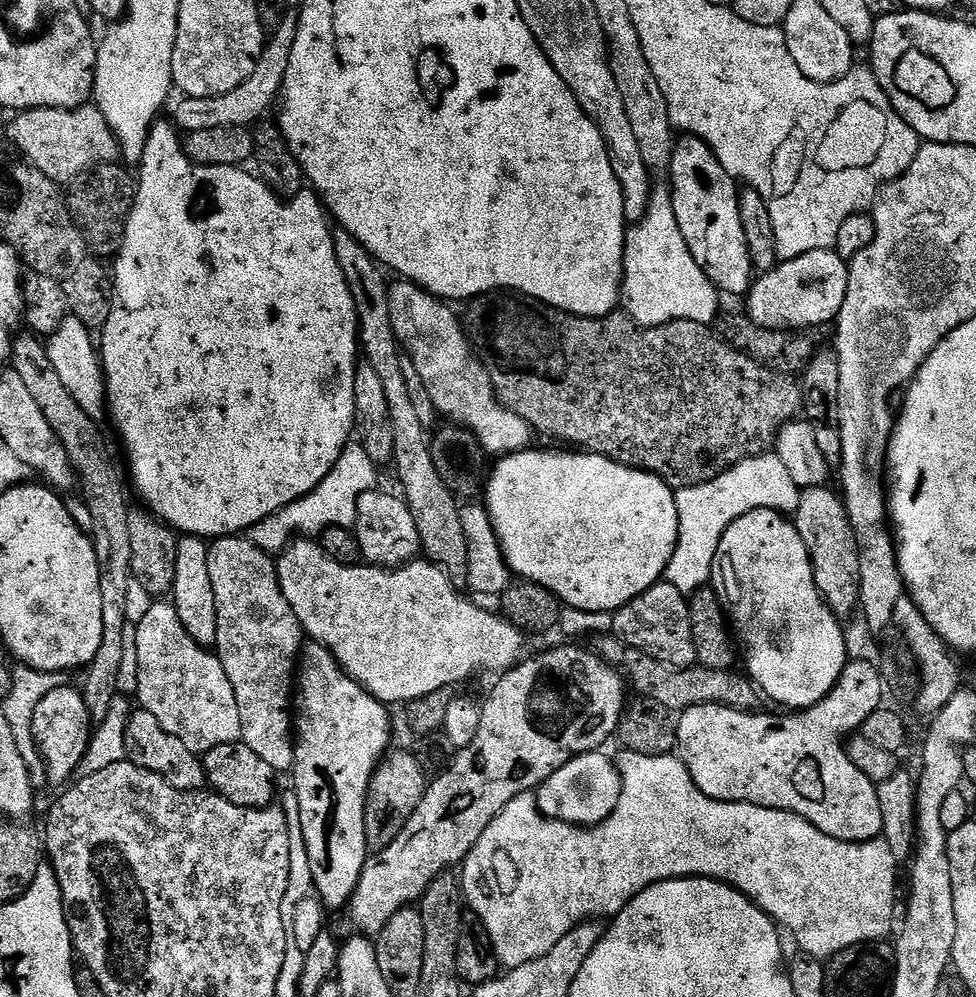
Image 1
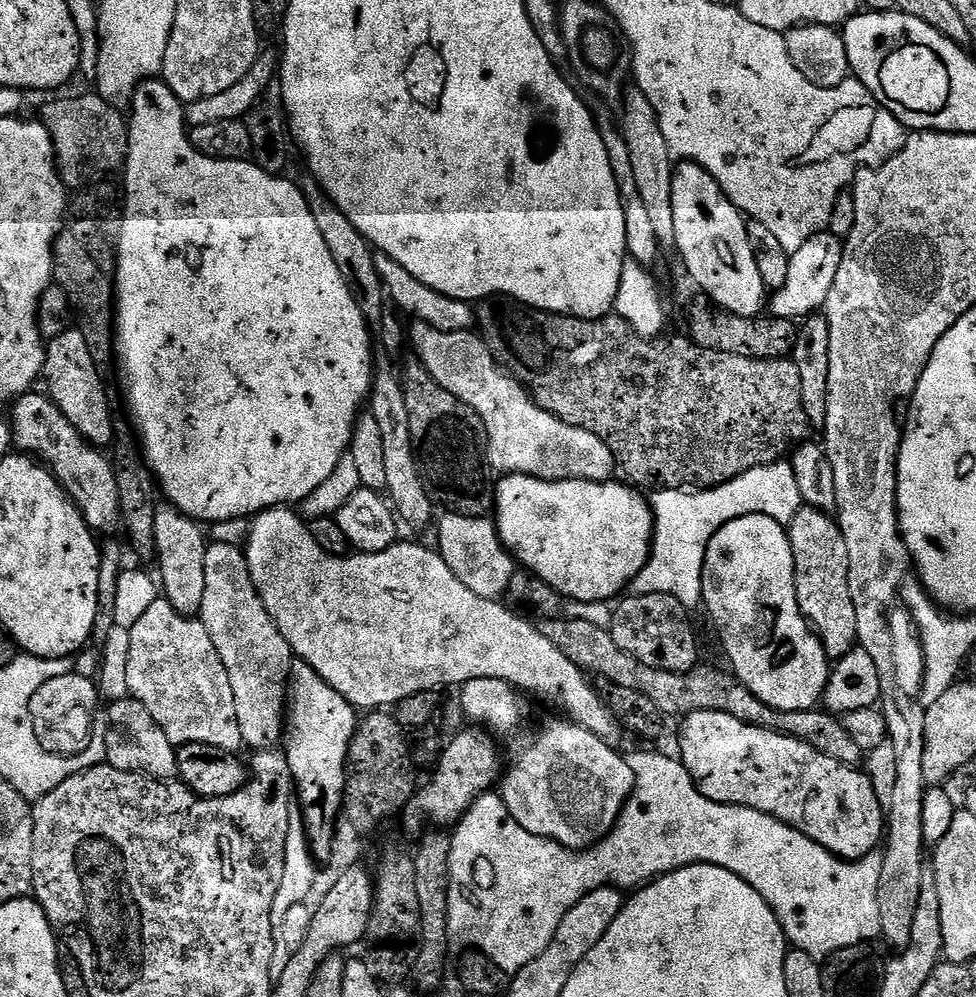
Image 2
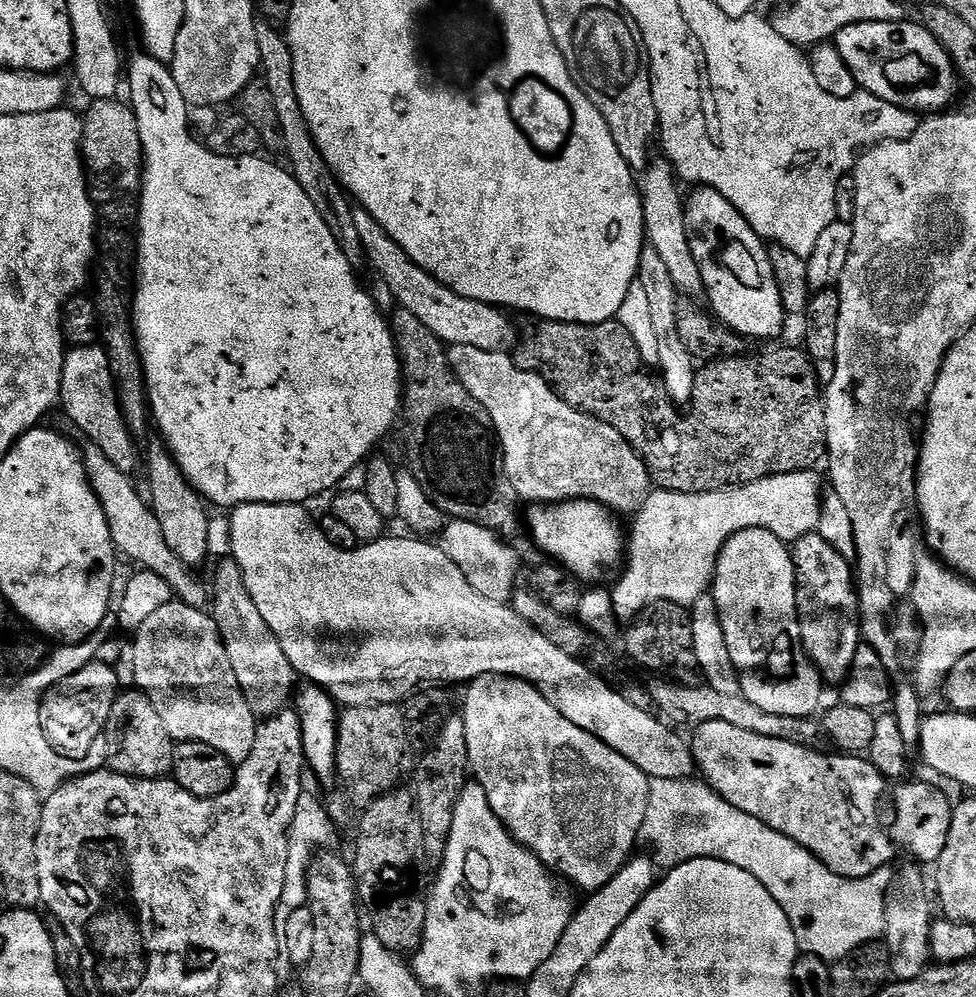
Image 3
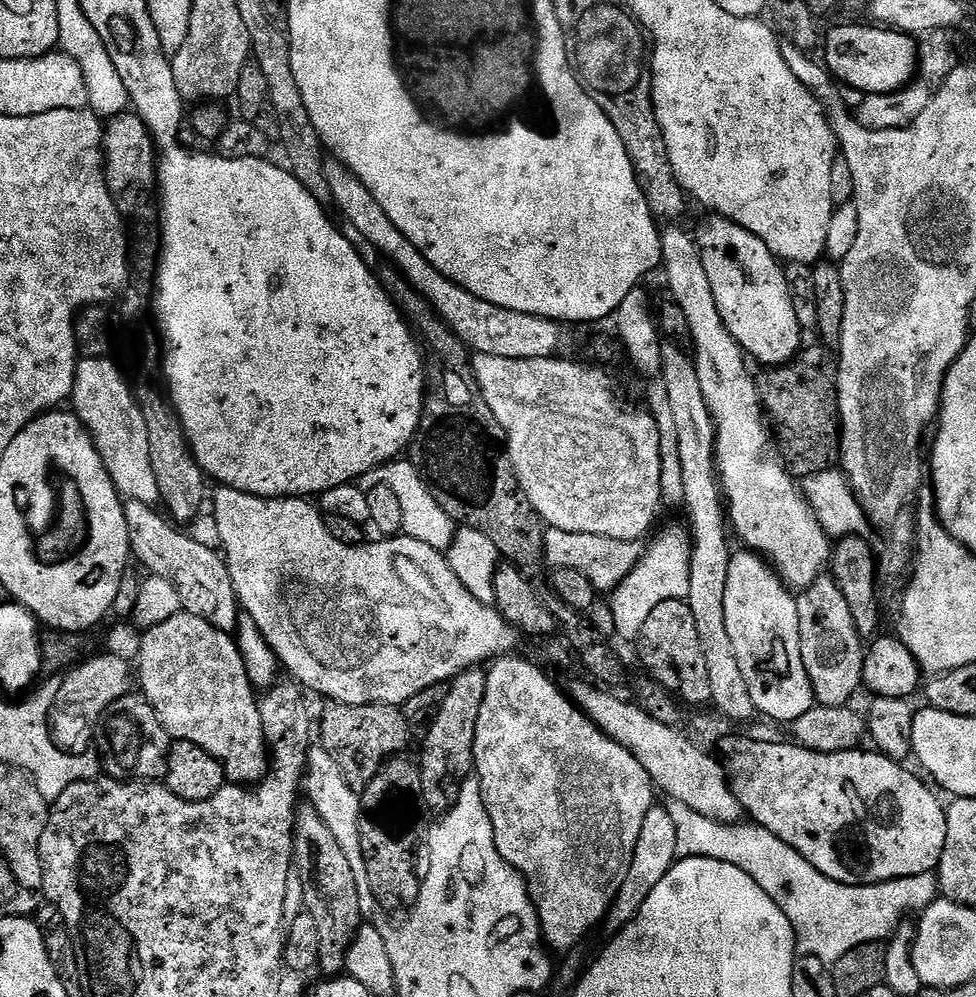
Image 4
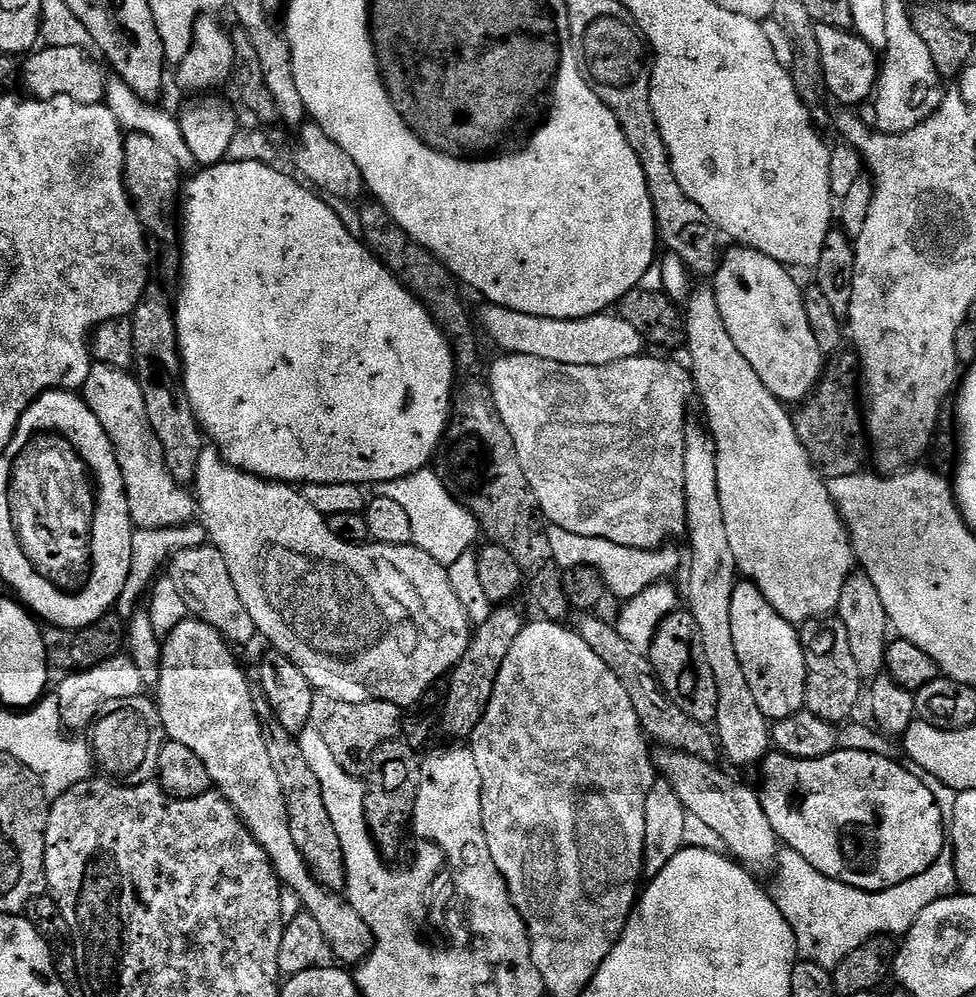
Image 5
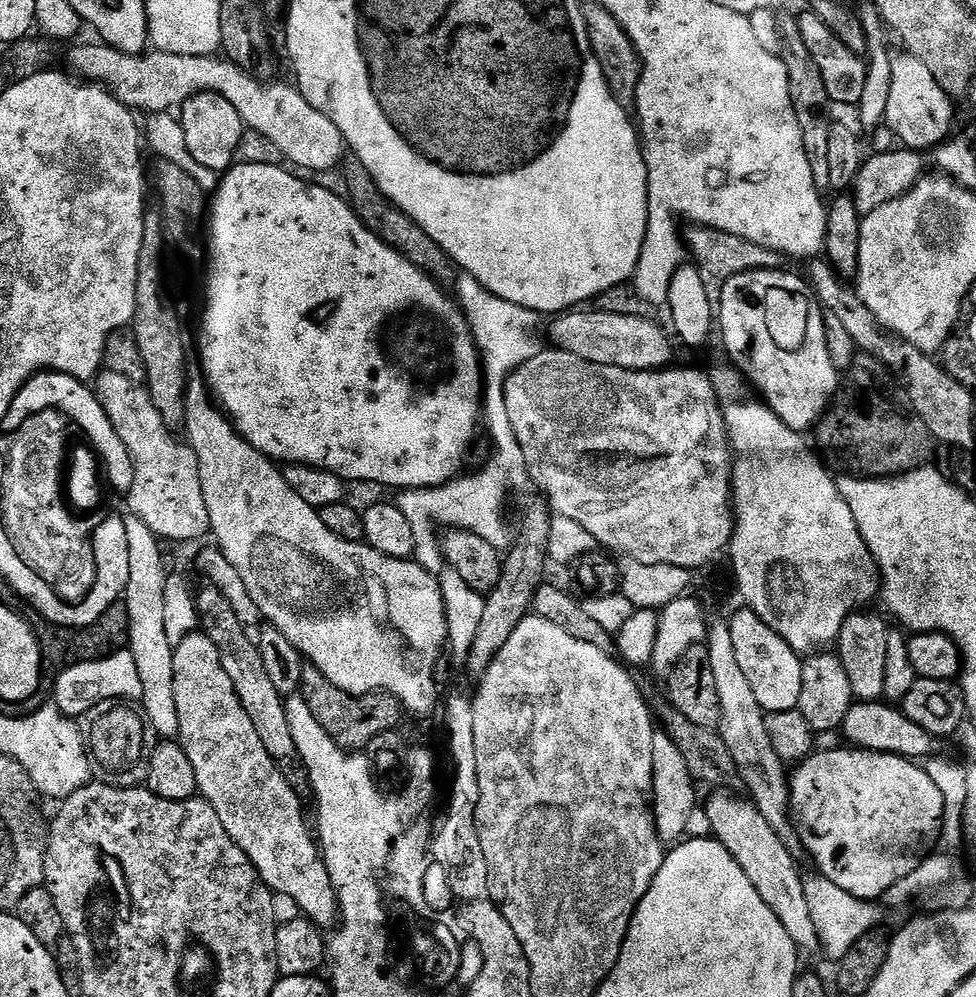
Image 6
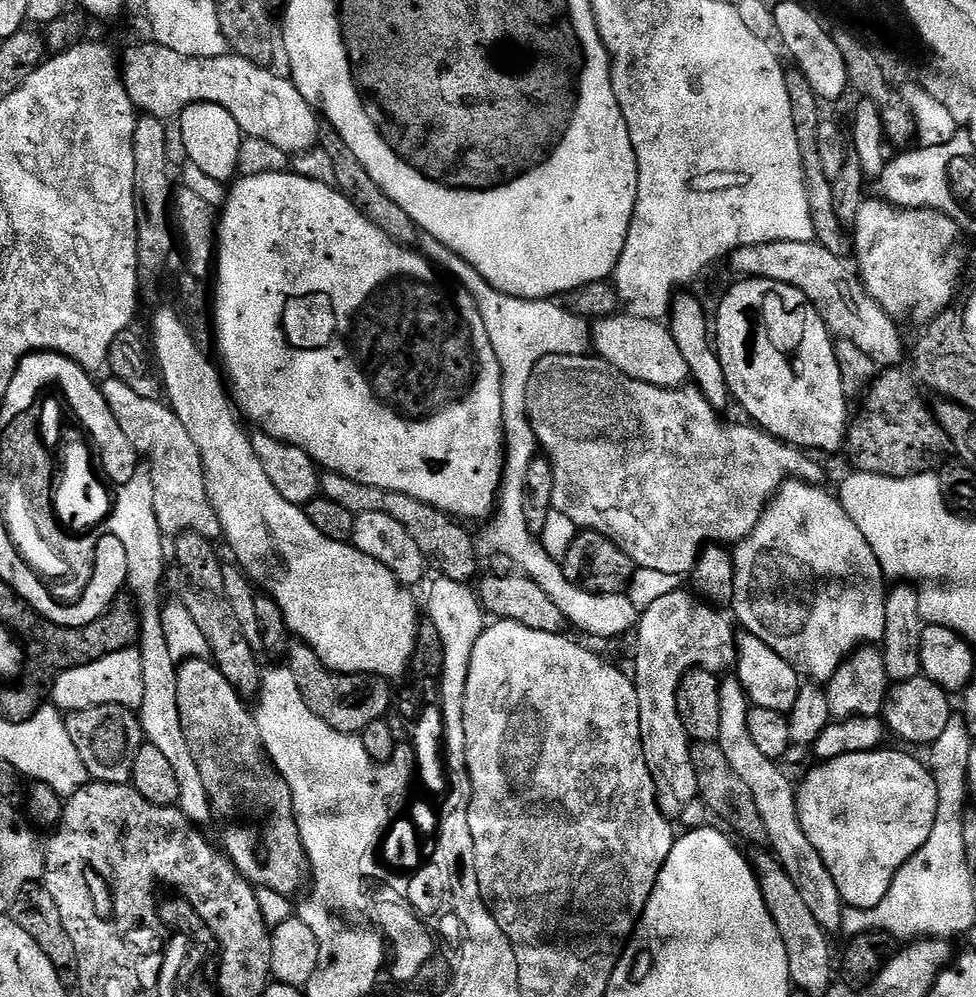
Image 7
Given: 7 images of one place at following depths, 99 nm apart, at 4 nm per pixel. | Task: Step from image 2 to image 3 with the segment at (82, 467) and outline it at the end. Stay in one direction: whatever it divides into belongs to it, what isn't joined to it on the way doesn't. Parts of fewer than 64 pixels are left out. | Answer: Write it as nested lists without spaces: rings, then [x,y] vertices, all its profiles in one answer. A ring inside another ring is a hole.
[[[85,443],[82,448],[84,457],[84,469],[88,475],[90,486],[94,494],[104,507],[106,522],[110,526],[110,538],[117,553],[128,560],[133,560],[145,572],[158,574],[158,578],[166,578],[166,582],[172,587],[172,595],[179,603],[195,608],[204,608],[209,603],[210,592],[202,581],[196,577],[197,573],[170,550],[166,538],[162,535],[162,526],[158,526],[158,518],[152,512],[151,503],[132,485],[133,477],[129,473],[118,470],[98,446]]]

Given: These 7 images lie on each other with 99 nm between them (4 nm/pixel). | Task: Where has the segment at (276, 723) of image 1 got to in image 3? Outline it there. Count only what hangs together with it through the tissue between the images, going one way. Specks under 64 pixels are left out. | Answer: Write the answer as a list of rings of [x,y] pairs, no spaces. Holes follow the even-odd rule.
[[[224,558],[217,564],[220,565],[216,568],[212,584],[210,580],[210,612],[224,640],[230,666],[234,666],[238,686],[244,691],[246,702],[255,716],[276,716],[289,707],[298,684],[297,674],[292,669],[290,658],[286,658],[278,638],[274,638],[270,626],[266,626],[266,618],[258,614],[258,606],[254,606],[254,600],[246,590],[242,570],[236,561]]]

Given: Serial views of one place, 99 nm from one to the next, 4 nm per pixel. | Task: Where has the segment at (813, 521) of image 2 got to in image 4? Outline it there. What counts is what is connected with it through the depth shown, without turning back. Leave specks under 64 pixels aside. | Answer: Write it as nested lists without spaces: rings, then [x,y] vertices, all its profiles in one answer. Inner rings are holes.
[[[825,574],[796,596],[796,605],[802,666],[806,666],[816,704],[822,708],[851,705],[856,691],[861,691],[864,683],[866,644],[854,626],[854,617],[850,614],[846,598],[842,598],[842,590],[831,575]]]

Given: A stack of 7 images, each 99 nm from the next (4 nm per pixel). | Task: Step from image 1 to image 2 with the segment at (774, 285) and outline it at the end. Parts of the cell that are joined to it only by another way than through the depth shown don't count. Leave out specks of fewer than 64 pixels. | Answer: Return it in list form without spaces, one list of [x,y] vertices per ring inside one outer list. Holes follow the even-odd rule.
[[[825,230],[808,239],[798,251],[791,253],[791,257],[786,286],[771,297],[770,312],[772,308],[771,315],[775,319],[800,322],[819,313],[829,303],[831,291],[839,278],[839,270],[844,266],[846,244],[841,237],[833,236],[831,231]]]

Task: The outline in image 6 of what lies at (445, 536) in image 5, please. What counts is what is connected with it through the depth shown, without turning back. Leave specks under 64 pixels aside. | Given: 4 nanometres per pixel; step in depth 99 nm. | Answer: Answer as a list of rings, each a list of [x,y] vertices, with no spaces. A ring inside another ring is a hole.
[[[460,272],[455,277],[456,296],[460,311],[468,319],[472,337],[476,343],[476,351],[480,353],[482,365],[482,424],[488,427],[492,435],[492,444],[496,449],[488,460],[488,465],[477,476],[453,478],[446,484],[436,488],[410,488],[399,493],[394,503],[402,514],[406,514],[406,522],[410,522],[410,530],[414,530],[416,563],[427,572],[436,574],[441,571],[442,557],[436,527],[441,524],[444,530],[473,532],[478,538],[486,538],[490,546],[501,550],[513,543],[514,532],[508,529],[508,520],[504,517],[504,507],[508,504],[508,487],[512,484],[512,472],[525,471],[522,446],[518,446],[518,438],[514,434],[514,426],[510,426],[506,406],[504,405],[504,383],[508,374],[527,362],[538,351],[532,331],[536,328],[537,313],[528,308],[518,306],[514,302],[506,302],[506,298],[498,298],[485,290],[468,272]]]

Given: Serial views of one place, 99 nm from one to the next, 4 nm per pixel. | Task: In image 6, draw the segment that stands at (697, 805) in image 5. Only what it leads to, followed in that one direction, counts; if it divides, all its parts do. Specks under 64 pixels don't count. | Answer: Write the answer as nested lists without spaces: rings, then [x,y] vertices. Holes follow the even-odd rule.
[[[716,790],[706,801],[712,836],[742,866],[742,874],[750,878],[758,898],[774,912],[774,918],[782,924],[782,930],[790,936],[794,946],[801,953],[816,952],[819,949],[818,934],[814,930],[814,918],[810,918],[810,906],[804,893],[805,877],[800,876],[796,864],[792,861],[793,853],[784,845],[782,838],[773,831],[762,814],[752,805],[751,799],[743,795],[732,796],[731,791]],[[744,799],[744,800],[743,800]]]

